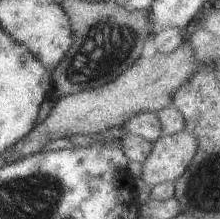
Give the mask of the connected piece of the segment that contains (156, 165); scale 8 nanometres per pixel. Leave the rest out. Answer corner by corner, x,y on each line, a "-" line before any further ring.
185,129
175,135
159,136
159,139
152,143
150,154
142,163
141,181
152,186
174,182
187,169
195,151
197,141

